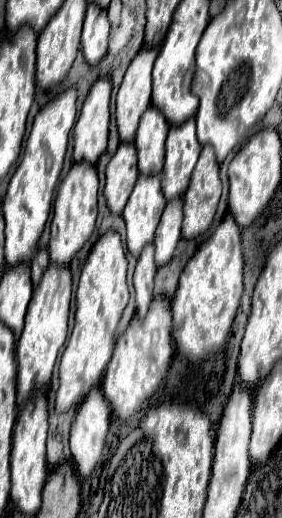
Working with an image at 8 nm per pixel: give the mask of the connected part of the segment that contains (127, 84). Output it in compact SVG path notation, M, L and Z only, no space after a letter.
M142 46L130 62L116 96L116 120L122 142L134 142L138 120L150 106L150 72L158 56L158 46Z

